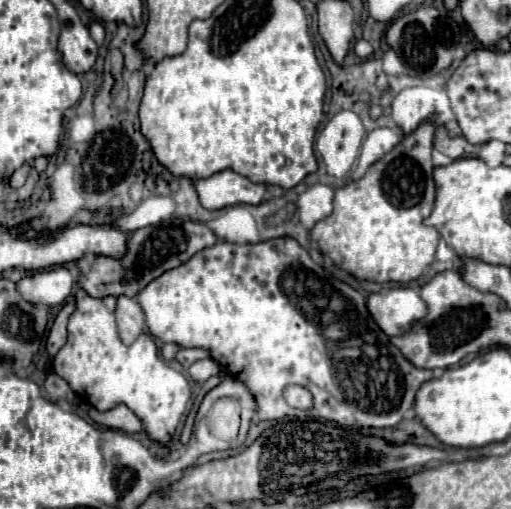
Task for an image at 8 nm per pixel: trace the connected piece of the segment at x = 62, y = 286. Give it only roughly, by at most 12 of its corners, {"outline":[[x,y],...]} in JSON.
{"outline":[[67,268],[41,270],[17,282],[35,306],[63,304],[73,290]]}

